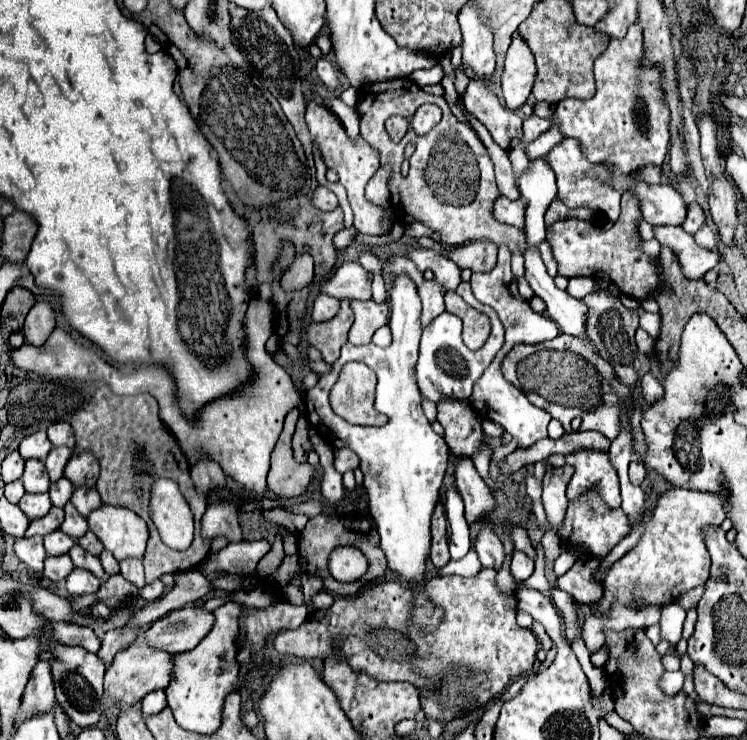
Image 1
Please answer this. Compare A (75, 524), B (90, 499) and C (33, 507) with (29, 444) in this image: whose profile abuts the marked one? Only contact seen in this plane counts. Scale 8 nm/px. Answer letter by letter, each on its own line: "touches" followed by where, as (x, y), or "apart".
A: apart
B: apart
C: apart

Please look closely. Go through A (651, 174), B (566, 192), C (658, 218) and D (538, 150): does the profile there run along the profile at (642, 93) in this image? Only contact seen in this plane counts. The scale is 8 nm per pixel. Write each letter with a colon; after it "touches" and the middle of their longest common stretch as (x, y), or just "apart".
A: touches (646, 166)
B: touches (587, 157)
C: touches (624, 174)
D: touches (537, 137)

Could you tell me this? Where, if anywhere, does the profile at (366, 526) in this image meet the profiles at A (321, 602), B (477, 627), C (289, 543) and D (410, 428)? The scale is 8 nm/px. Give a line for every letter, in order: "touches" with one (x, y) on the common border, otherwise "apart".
A: touches (329, 592)
B: touches (359, 591)
C: touches (297, 544)
D: touches (379, 539)

